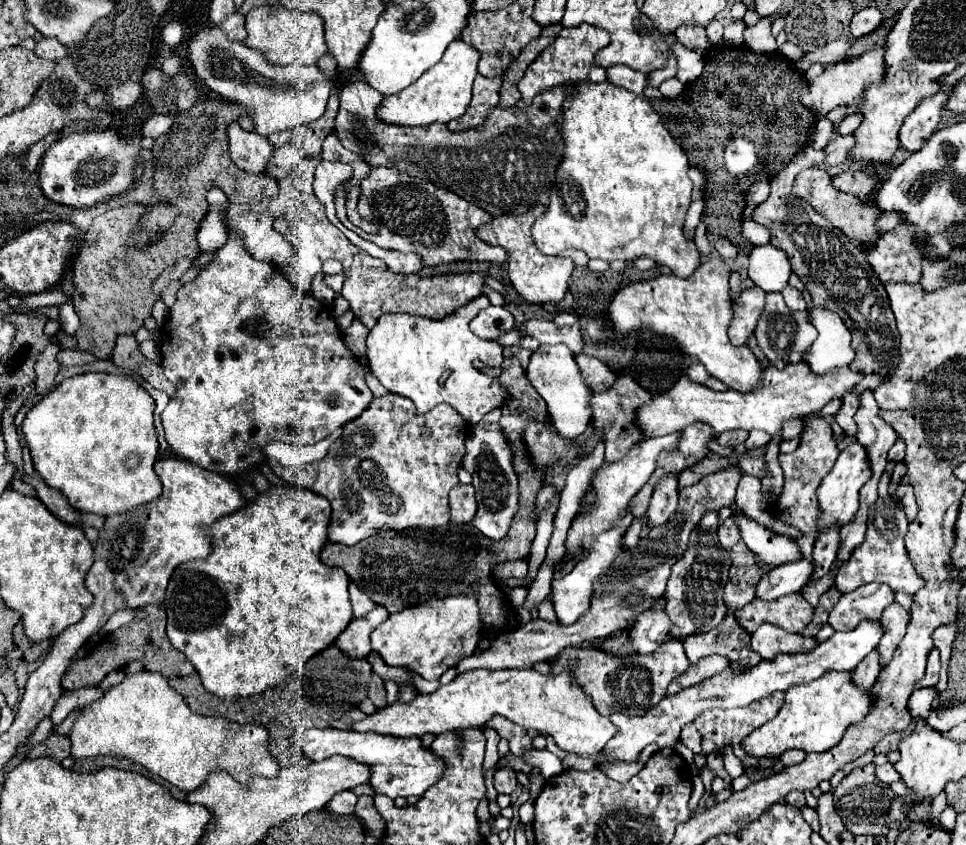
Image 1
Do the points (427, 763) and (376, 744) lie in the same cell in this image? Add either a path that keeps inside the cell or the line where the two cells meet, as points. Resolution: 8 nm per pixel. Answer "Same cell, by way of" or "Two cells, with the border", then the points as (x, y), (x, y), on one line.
Same cell, by way of (413, 762), (406, 753)

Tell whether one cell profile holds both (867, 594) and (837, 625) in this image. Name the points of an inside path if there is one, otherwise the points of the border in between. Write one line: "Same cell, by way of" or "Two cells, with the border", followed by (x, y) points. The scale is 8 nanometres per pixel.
Same cell, by way of (848, 598), (836, 615)

